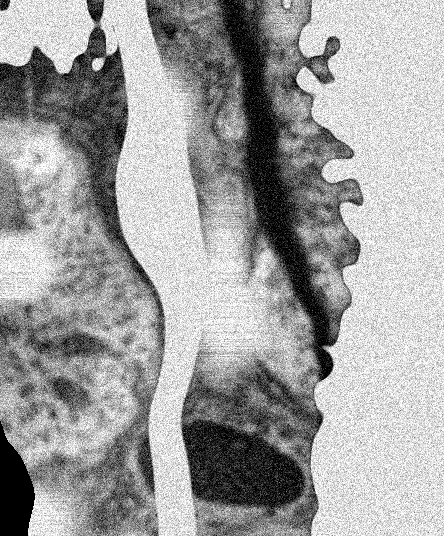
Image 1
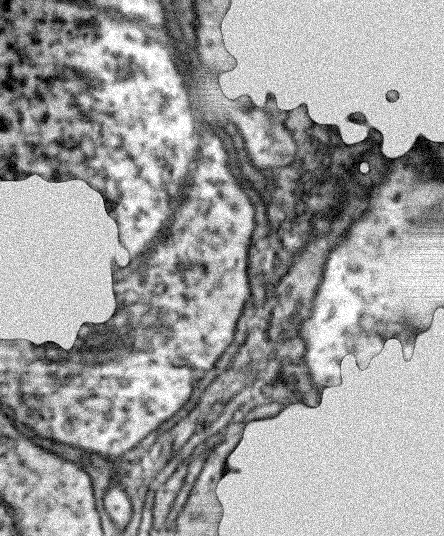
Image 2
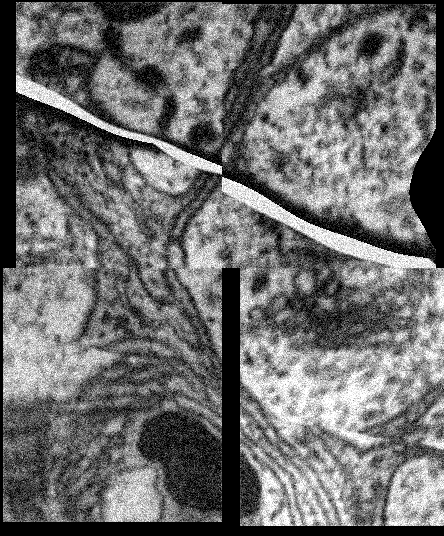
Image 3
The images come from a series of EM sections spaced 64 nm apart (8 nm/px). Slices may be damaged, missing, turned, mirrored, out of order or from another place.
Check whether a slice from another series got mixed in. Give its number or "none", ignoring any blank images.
none

